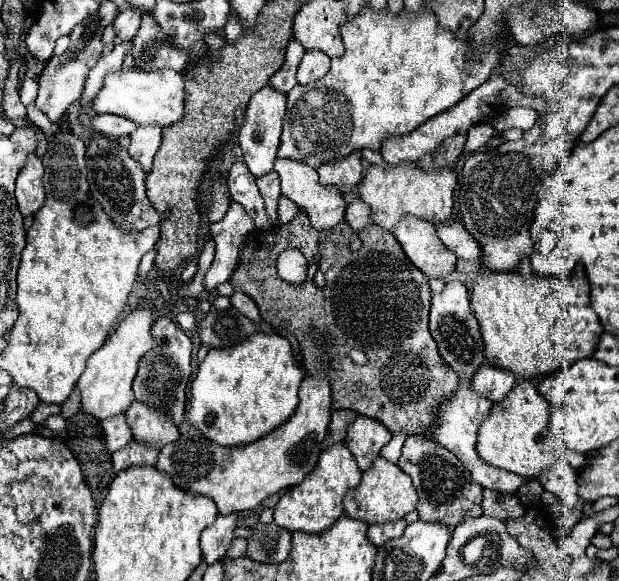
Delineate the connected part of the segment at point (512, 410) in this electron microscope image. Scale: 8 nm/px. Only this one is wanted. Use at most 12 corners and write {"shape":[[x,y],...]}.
{"shape":[[519,382],[479,428],[487,464],[537,478],[563,458],[549,404]]}

